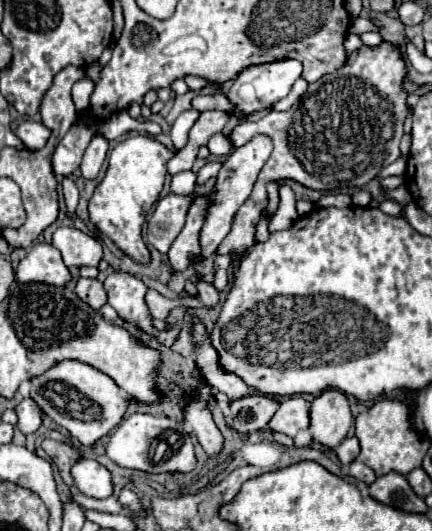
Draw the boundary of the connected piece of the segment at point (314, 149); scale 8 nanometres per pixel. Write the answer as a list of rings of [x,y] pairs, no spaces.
[[[382,42],[374,48],[362,46],[348,54],[346,64],[340,70],[326,74],[324,78],[308,84],[304,96],[286,112],[270,110],[258,120],[244,120],[232,132],[232,144],[242,146],[258,132],[266,132],[274,140],[274,150],[258,174],[250,198],[242,204],[234,218],[234,226],[216,254],[228,254],[236,258],[234,274],[240,268],[240,260],[254,246],[256,222],[260,210],[268,206],[266,184],[270,180],[292,178],[306,188],[320,192],[336,188],[362,188],[380,170],[392,164],[400,156],[400,140],[404,136],[404,120],[410,116],[406,104],[406,78],[408,64],[400,48],[392,42]]]

